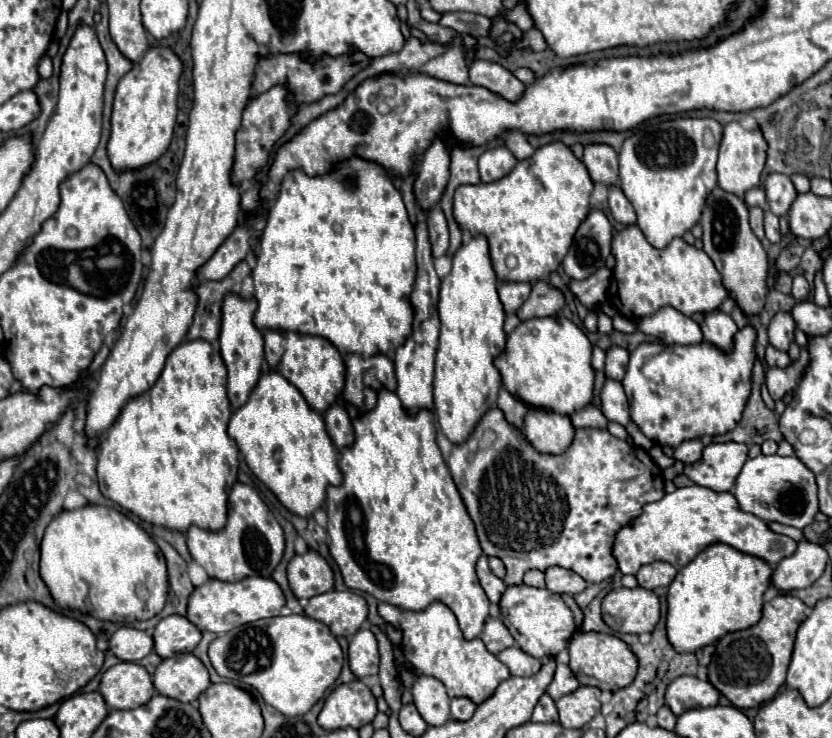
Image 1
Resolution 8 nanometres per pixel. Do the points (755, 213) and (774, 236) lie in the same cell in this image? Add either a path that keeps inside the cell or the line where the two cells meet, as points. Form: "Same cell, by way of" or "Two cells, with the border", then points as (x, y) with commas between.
Two cells, with the border (765, 211), (763, 215), (763, 227), (765, 230), (767, 242)

